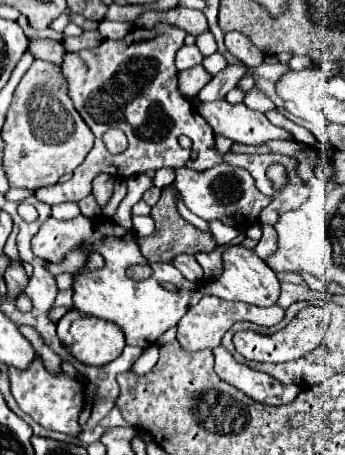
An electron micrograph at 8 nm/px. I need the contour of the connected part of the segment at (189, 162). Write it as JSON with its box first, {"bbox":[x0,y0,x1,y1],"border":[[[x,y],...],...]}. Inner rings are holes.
{"bbox":[36,25,310,223],"border":[[[156,25],[152,29],[132,29],[124,39],[110,41],[104,39],[94,49],[82,49],[76,53],[64,53],[64,61],[60,65],[62,75],[68,81],[70,99],[74,101],[76,111],[82,115],[86,125],[92,129],[96,141],[92,151],[86,155],[80,167],[76,167],[74,177],[68,183],[56,183],[52,187],[44,187],[36,191],[36,199],[46,205],[58,205],[66,201],[80,201],[92,193],[92,181],[100,173],[108,173],[116,179],[128,179],[132,175],[140,175],[146,171],[158,171],[162,167],[178,169],[188,167],[194,171],[206,171],[220,161],[226,161],[236,167],[244,167],[256,179],[256,187],[272,197],[272,203],[260,213],[260,223],[276,223],[280,213],[300,207],[310,189],[296,175],[296,161],[286,155],[238,155],[238,157],[218,157],[214,149],[214,133],[210,123],[198,115],[196,107],[178,91],[178,69],[174,65],[176,51],[184,45],[184,37],[188,33],[172,27],[172,25]],[[110,127],[118,127],[128,137],[128,149],[120,155],[108,153],[102,143],[104,131]],[[186,135],[192,145],[188,149],[180,147],[178,137]],[[280,163],[286,169],[286,185],[282,189],[274,189],[272,181],[266,175],[270,165]]]}

